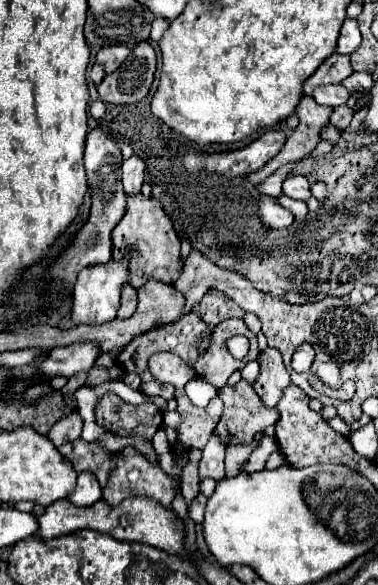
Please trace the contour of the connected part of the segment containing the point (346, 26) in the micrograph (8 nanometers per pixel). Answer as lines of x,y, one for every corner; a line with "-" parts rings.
347,18
341,28
341,36
337,42
337,52
339,54
353,54
361,44
361,32
357,28
357,20

